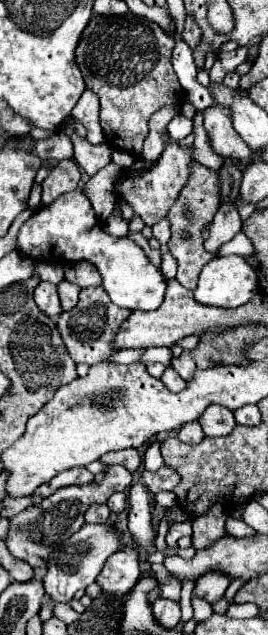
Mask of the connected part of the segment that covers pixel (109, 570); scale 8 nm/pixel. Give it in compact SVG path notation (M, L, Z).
M126 547L124 551L114 553L104 563L102 573L96 577L96 583L102 589L102 593L110 593L110 597L122 597L136 585L138 577L140 577L138 551Z

